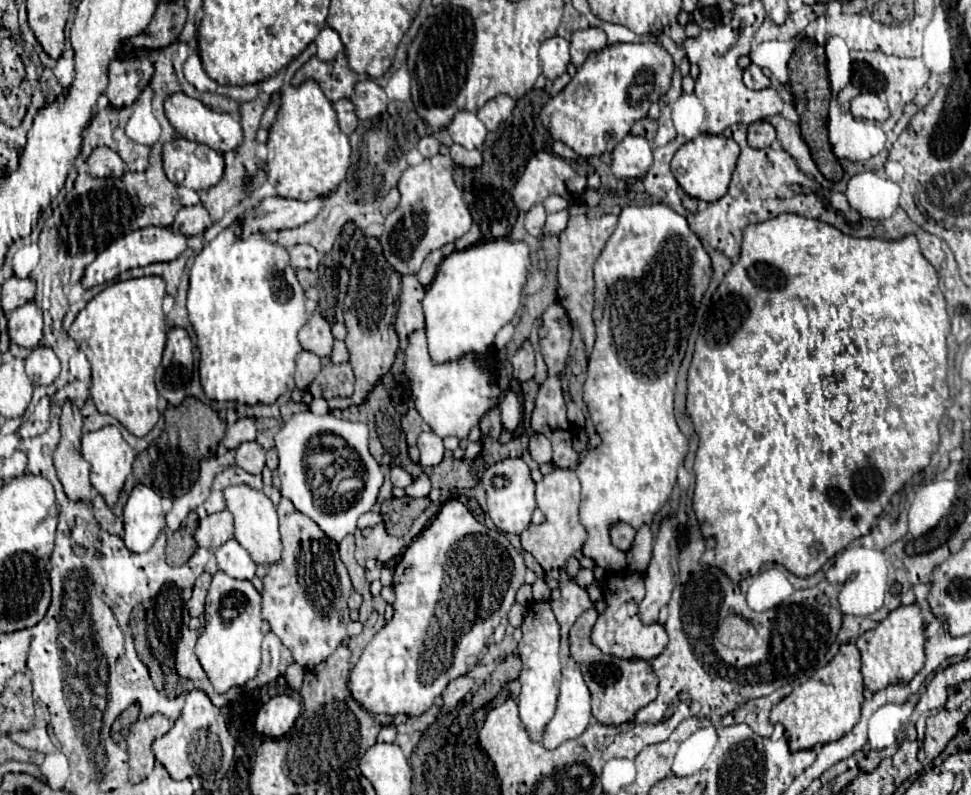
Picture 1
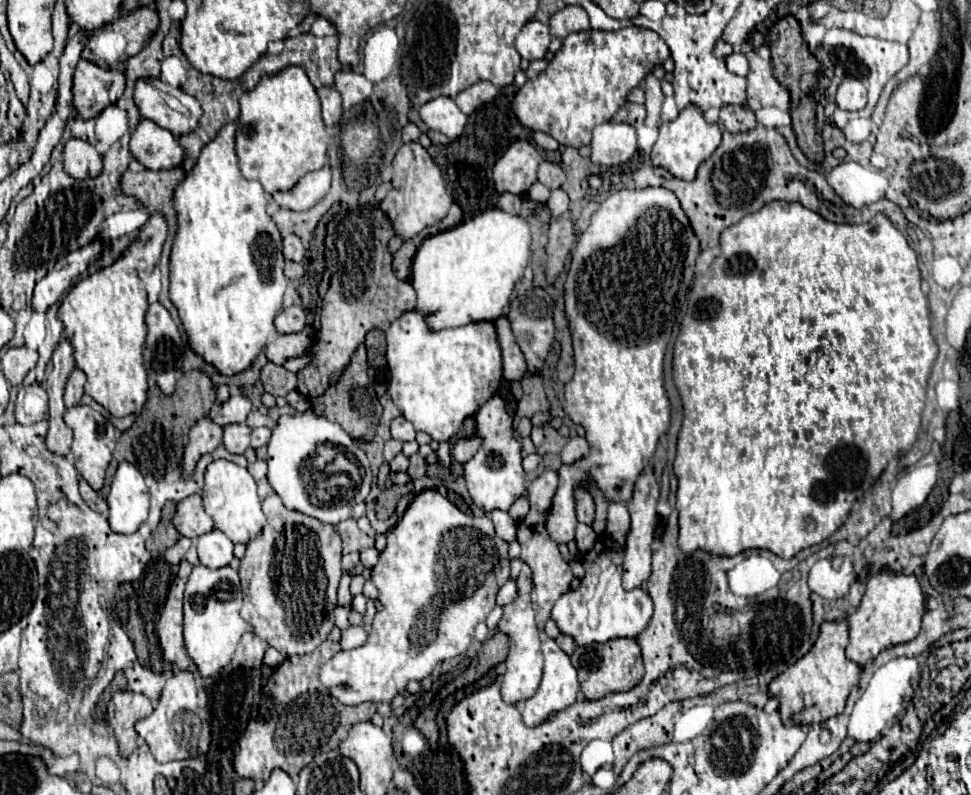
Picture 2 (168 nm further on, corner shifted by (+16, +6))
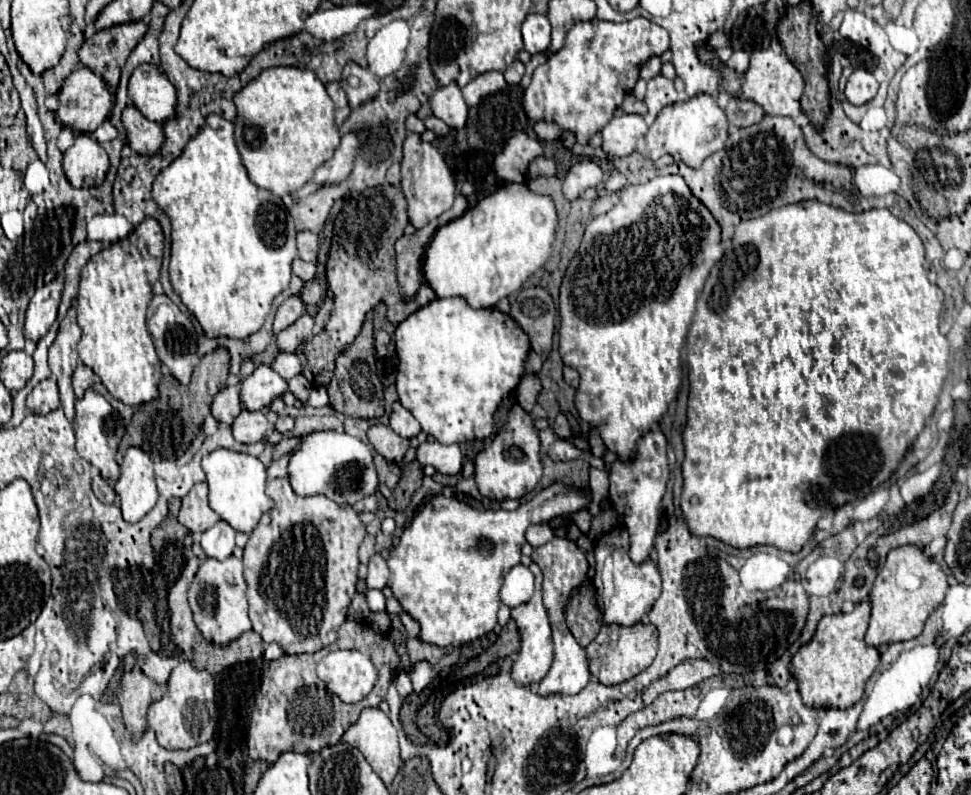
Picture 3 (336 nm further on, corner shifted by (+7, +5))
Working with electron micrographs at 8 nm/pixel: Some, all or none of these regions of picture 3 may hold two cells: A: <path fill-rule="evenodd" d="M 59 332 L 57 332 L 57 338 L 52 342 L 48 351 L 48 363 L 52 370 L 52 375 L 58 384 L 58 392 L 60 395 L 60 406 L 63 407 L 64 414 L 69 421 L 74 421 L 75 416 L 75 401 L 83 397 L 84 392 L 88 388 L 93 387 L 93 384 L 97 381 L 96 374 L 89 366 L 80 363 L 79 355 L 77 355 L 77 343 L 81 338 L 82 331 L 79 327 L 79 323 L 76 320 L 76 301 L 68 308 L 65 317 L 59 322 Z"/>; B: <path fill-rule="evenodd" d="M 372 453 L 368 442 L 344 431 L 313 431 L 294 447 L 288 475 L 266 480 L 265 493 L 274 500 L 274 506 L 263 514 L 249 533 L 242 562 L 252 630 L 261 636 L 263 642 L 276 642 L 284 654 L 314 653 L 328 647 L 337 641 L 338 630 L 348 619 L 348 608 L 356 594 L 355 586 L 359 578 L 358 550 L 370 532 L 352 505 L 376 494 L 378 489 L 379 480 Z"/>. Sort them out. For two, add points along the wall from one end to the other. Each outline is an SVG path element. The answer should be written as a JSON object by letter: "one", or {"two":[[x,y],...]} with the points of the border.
{"A":{"two":[[79,362],[74,368],[71,377],[71,386],[76,398]]},"B":{"two":[[288,475],[291,487],[299,495],[323,494],[342,505],[351,505]]}}

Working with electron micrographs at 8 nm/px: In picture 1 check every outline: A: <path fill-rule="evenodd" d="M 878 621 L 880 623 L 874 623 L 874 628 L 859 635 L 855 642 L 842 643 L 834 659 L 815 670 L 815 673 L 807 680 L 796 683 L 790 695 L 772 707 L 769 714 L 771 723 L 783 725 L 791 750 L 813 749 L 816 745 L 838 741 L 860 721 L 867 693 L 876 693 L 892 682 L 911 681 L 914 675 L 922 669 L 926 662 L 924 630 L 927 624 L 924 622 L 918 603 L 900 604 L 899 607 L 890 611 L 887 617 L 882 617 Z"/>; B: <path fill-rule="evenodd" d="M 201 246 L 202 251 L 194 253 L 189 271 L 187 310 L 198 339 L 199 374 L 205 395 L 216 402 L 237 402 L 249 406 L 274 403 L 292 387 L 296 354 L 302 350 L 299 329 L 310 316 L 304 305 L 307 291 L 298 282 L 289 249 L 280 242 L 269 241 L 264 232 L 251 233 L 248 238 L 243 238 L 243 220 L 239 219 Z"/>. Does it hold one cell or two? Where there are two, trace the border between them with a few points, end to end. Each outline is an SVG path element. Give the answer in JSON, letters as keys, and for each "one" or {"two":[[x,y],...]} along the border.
{"A":{"two":[[855,642],[860,654],[860,673],[866,693]]},"B":"one"}

